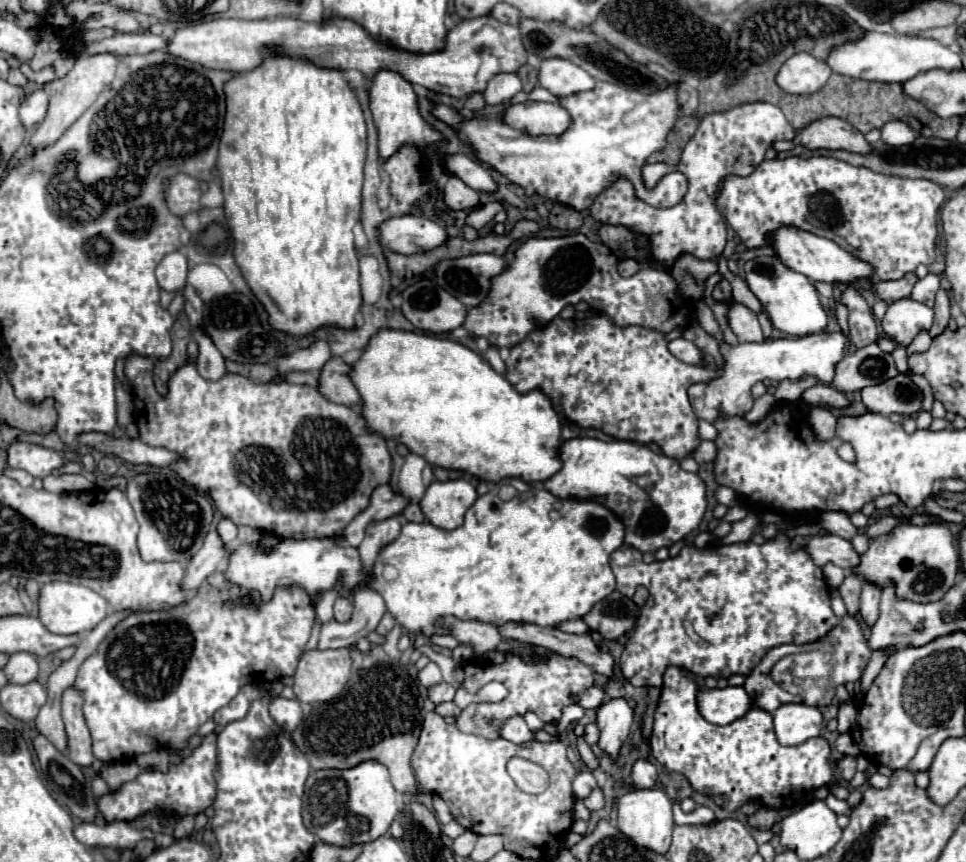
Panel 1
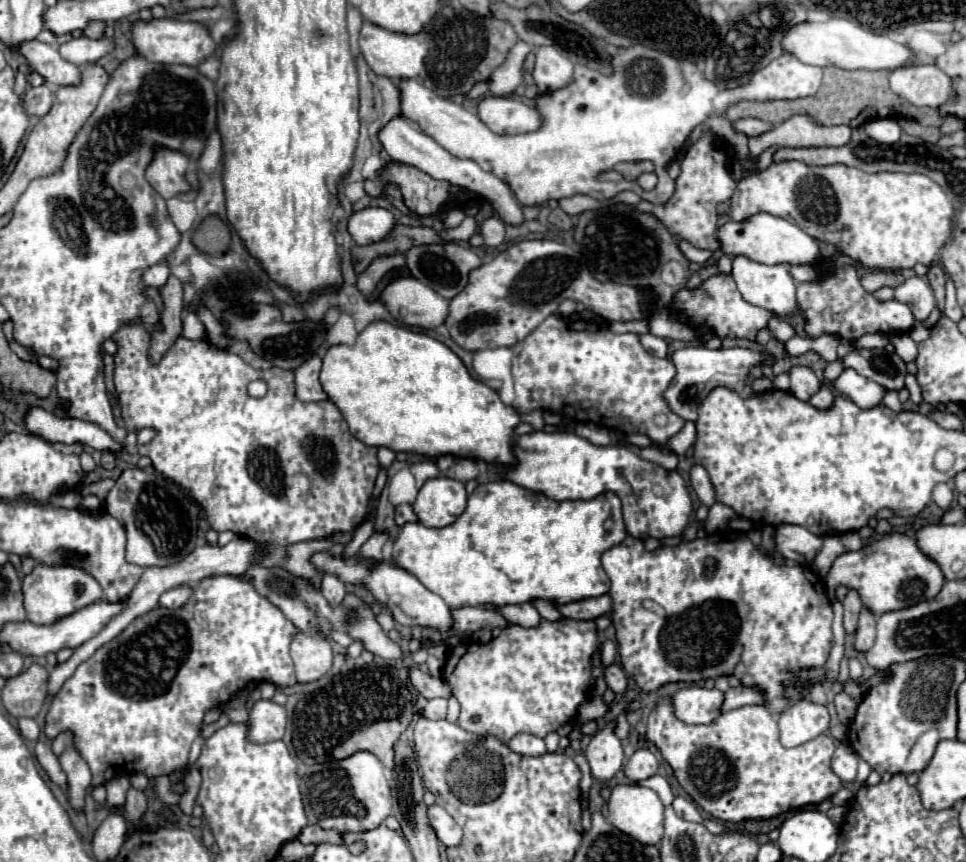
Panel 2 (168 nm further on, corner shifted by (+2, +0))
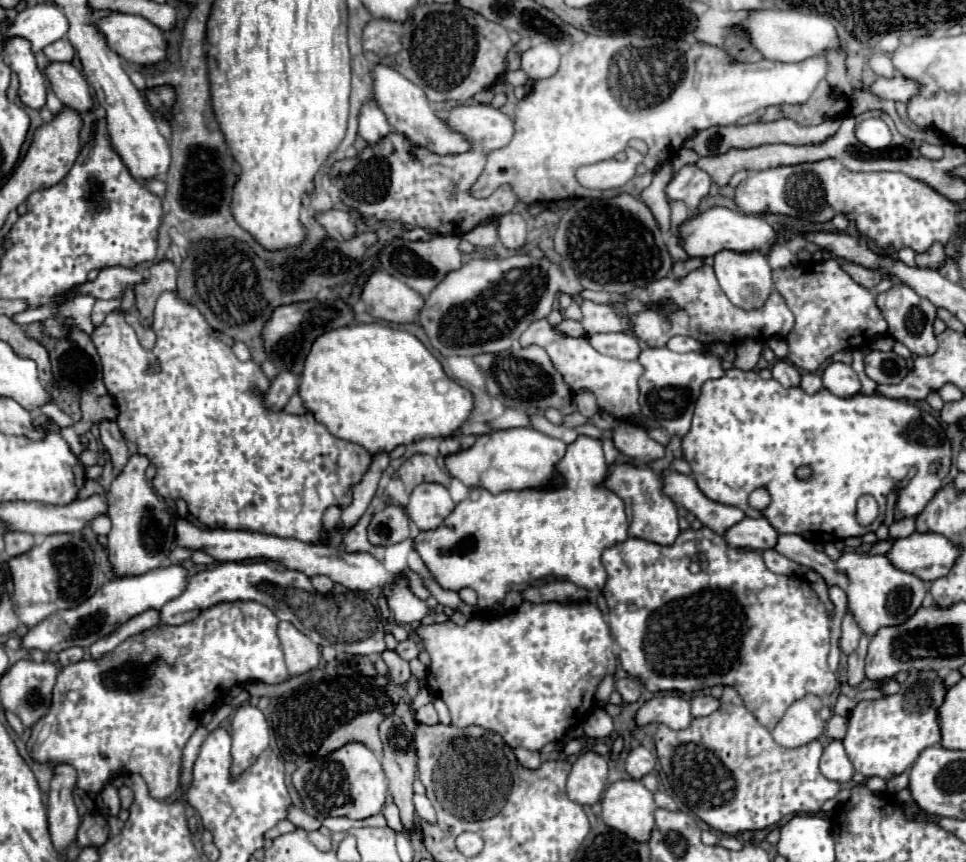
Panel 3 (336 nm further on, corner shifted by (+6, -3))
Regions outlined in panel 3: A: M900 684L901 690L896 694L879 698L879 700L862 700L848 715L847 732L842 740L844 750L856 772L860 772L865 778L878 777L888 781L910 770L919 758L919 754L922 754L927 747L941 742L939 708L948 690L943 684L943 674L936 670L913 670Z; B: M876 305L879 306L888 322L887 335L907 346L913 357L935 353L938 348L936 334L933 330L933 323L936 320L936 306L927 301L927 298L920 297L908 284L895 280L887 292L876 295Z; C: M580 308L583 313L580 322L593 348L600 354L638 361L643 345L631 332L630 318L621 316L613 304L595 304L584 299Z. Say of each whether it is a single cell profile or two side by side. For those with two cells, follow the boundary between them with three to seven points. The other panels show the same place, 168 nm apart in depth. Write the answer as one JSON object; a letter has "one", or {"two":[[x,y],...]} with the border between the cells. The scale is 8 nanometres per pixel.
{"A":"one","B":"one","C":{"two":[[630,332],[609,331],[588,335]]}}

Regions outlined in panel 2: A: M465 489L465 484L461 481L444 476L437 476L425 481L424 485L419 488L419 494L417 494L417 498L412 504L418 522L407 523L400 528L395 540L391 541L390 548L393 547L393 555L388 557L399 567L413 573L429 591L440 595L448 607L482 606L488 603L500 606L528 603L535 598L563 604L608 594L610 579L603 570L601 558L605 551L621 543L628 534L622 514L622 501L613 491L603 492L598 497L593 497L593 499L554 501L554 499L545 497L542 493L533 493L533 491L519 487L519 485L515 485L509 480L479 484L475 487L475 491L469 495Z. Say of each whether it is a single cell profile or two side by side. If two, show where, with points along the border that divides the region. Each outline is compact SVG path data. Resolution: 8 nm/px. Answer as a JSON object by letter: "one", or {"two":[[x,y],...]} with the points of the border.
{"A":{"two":[[468,495],[465,508],[453,522],[439,528],[429,527],[418,522]]}}

